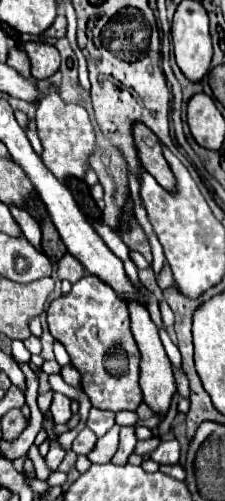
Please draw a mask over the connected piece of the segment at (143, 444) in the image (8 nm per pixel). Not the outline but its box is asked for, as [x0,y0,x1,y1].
[136,436,160,456]

